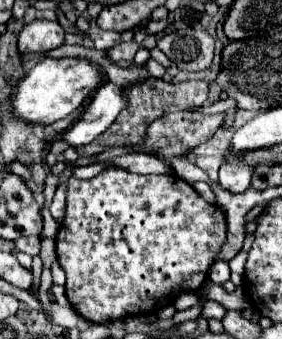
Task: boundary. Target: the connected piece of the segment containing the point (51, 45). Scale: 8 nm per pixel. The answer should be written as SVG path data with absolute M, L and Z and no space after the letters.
M33 20L27 24L19 34L19 52L49 52L63 44L65 30L59 26L59 22L51 20Z

